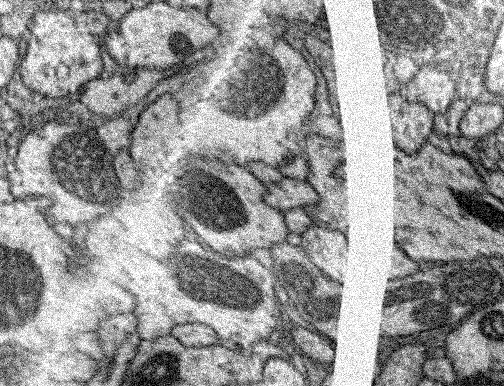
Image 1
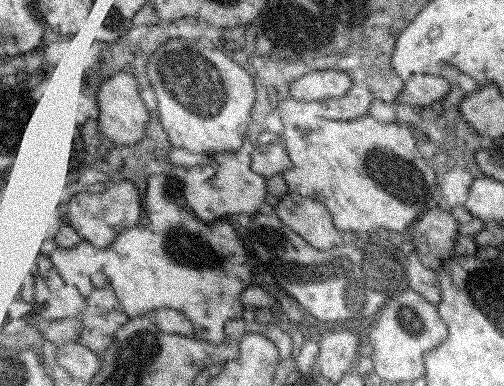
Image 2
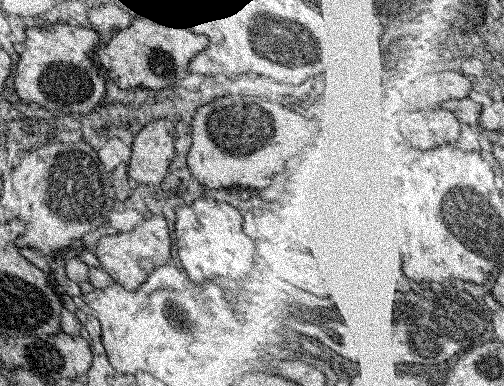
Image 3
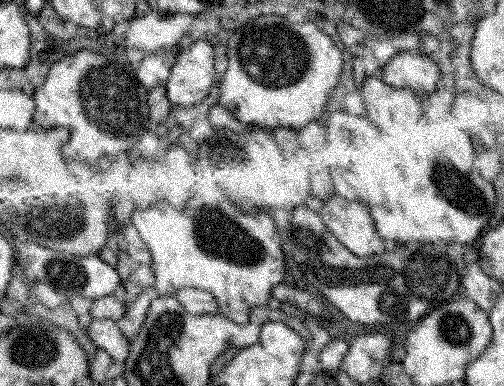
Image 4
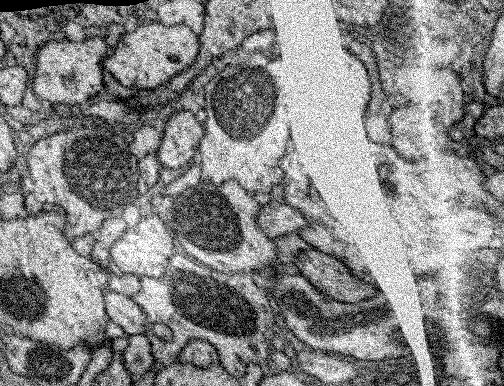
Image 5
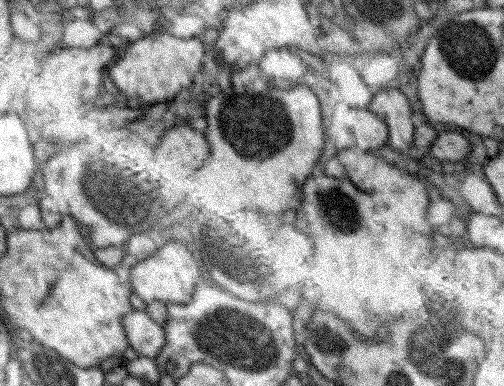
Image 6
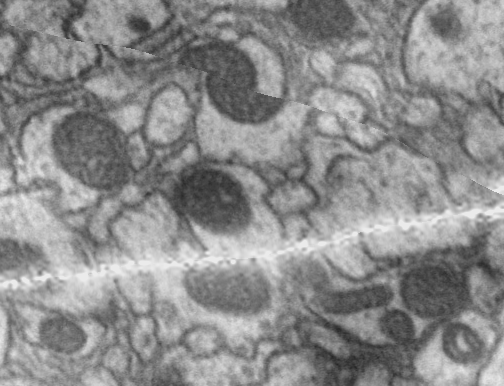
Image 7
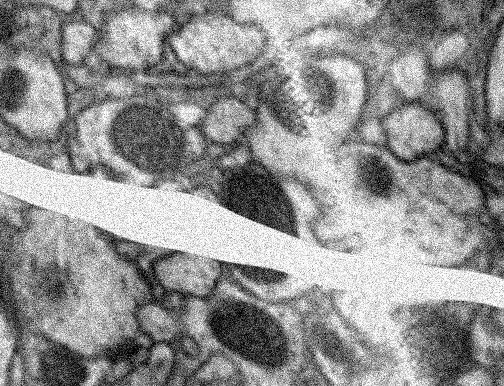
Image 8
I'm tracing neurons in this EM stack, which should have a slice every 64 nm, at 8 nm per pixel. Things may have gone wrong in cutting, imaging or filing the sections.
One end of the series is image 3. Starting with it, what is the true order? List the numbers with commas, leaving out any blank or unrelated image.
3, 2, 4, 1, 7, 5, 8, 6

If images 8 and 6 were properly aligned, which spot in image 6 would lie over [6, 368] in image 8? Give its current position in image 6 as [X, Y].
[2, 375]

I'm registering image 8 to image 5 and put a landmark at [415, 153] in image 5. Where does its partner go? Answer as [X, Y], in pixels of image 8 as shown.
[408, 155]

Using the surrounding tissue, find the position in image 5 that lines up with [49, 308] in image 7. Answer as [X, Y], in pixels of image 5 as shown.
[35, 339]

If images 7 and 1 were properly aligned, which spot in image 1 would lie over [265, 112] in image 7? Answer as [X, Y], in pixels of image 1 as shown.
[262, 108]

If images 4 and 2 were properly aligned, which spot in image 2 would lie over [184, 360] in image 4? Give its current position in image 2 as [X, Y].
[165, 382]

